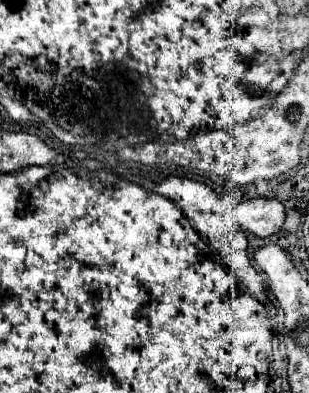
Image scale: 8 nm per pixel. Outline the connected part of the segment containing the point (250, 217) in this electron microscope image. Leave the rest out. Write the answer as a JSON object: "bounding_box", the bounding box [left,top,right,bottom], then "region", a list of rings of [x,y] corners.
{"bounding_box":[235,198,285,238],"region":[[[253,198],[235,208],[235,218],[243,230],[267,238],[281,230],[285,222],[285,206],[275,198]]]}

